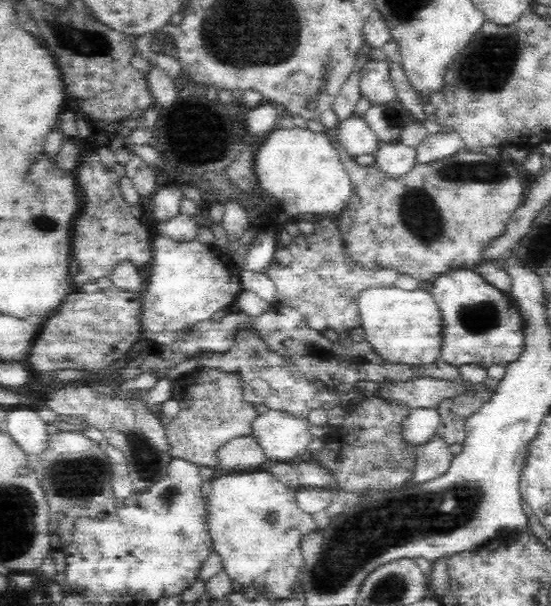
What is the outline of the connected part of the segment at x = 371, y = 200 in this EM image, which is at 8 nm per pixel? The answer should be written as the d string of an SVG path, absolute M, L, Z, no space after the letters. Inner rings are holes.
M465 149L439 159L419 161L411 171L399 175L381 169L374 158L365 161L365 165L353 159L347 155L343 157L353 191L339 216L338 227L355 260L367 267L393 268L398 275L403 273L415 279L429 279L435 273L453 268L473 270L484 258L485 251L507 233L519 206L525 202L525 187L521 181L523 171L514 157L504 150L497 157L491 157L484 151Z

